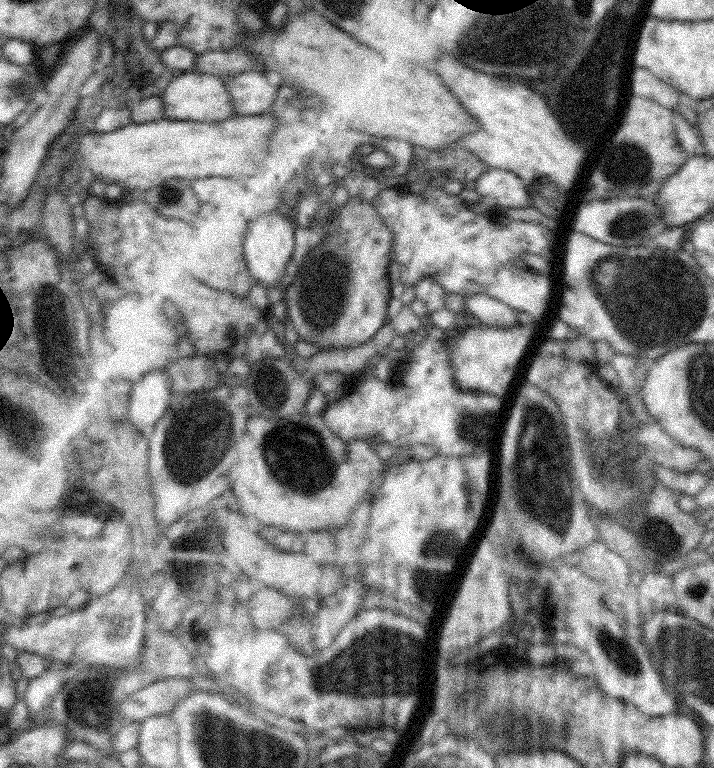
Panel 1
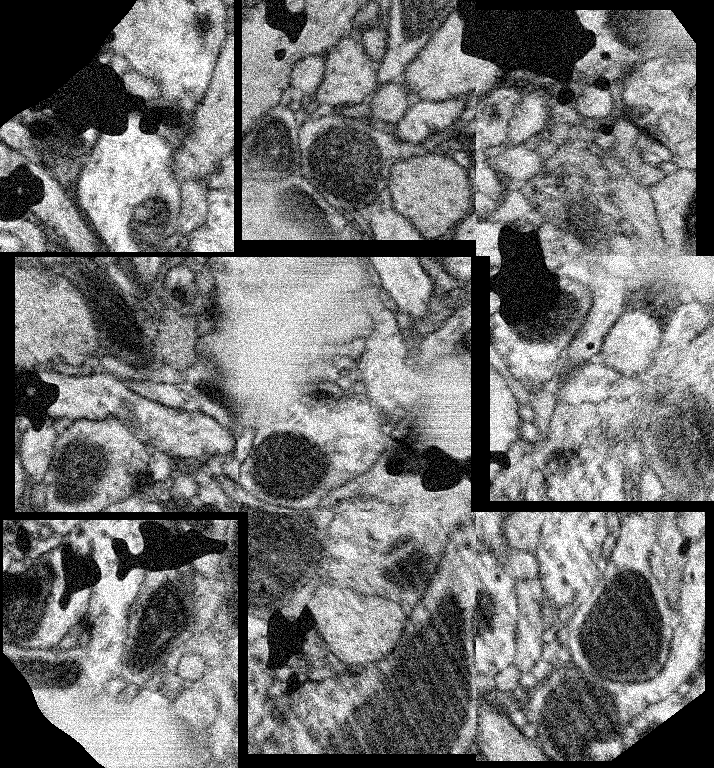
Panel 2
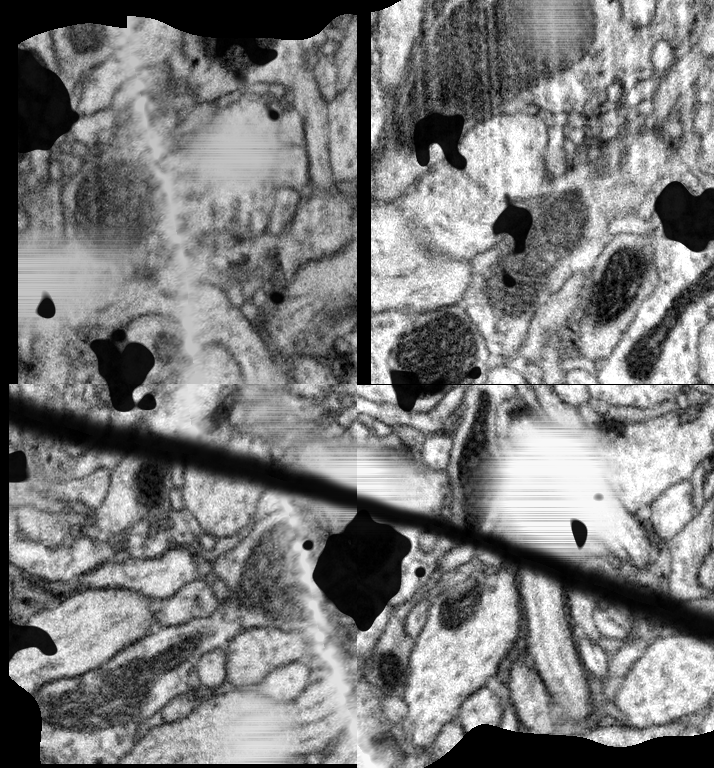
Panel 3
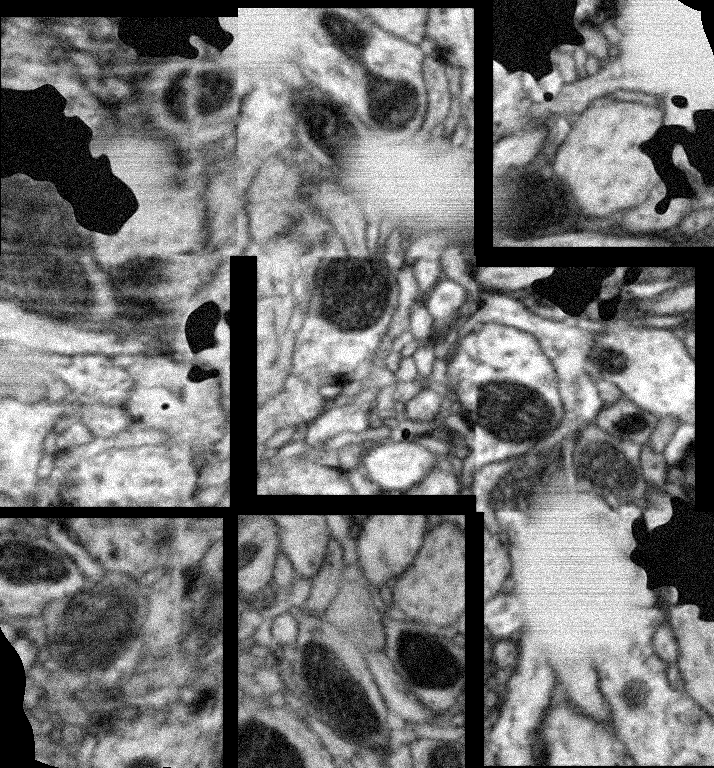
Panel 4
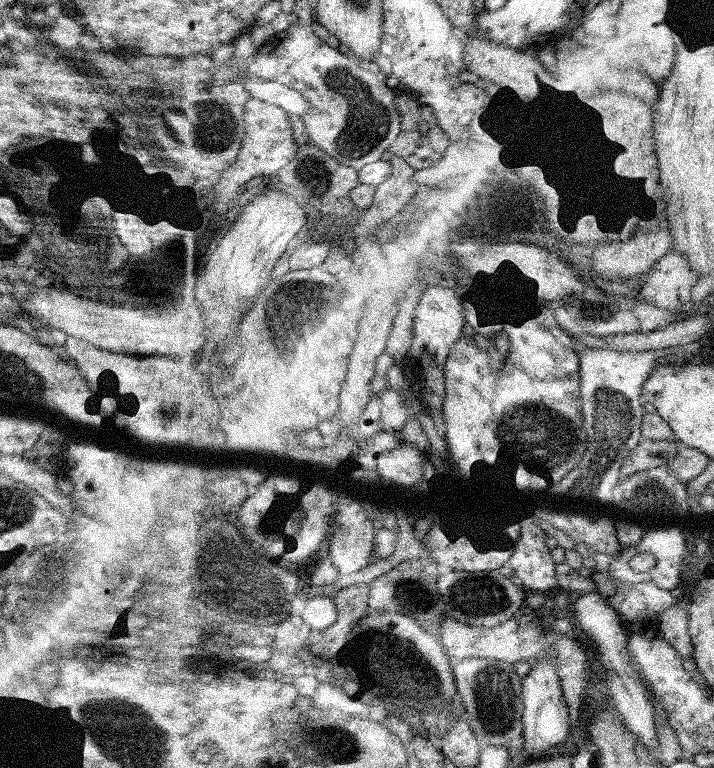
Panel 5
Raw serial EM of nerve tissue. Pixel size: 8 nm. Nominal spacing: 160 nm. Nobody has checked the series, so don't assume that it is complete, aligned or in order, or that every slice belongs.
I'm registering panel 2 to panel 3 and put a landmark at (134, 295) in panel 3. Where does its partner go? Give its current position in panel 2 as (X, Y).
(647, 374)

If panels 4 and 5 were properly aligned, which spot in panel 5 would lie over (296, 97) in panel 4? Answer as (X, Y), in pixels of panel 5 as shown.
(277, 133)

